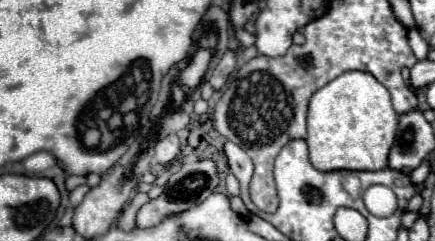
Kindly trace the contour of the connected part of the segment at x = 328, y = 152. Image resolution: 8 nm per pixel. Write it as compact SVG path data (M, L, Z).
M346 71L334 81L318 89L310 99L307 113L306 143L310 161L320 171L354 169L354 171L378 171L388 165L388 151L394 143L398 129L398 113L392 107L388 89L366 71Z

